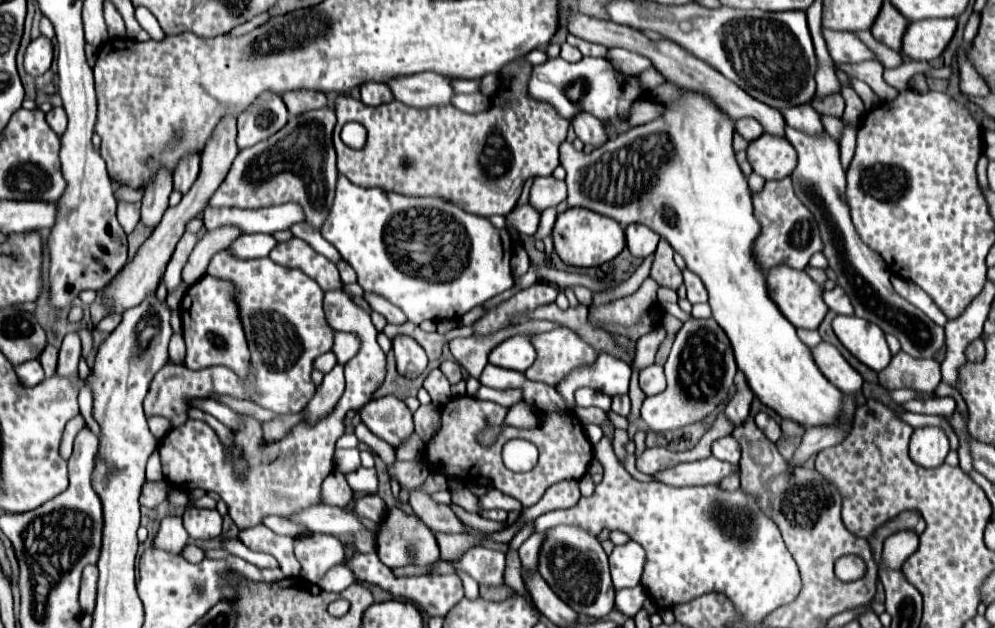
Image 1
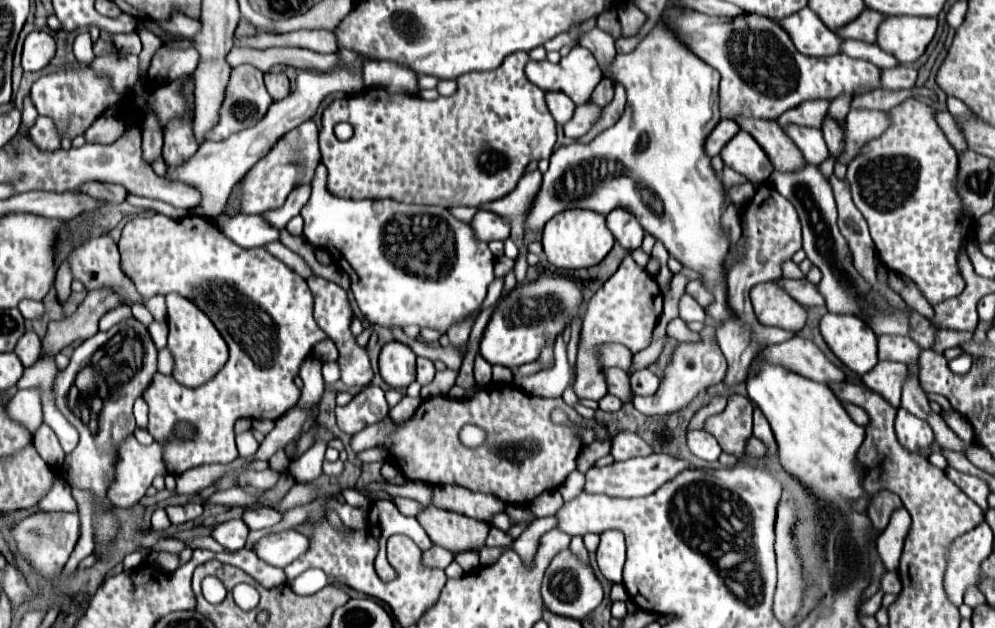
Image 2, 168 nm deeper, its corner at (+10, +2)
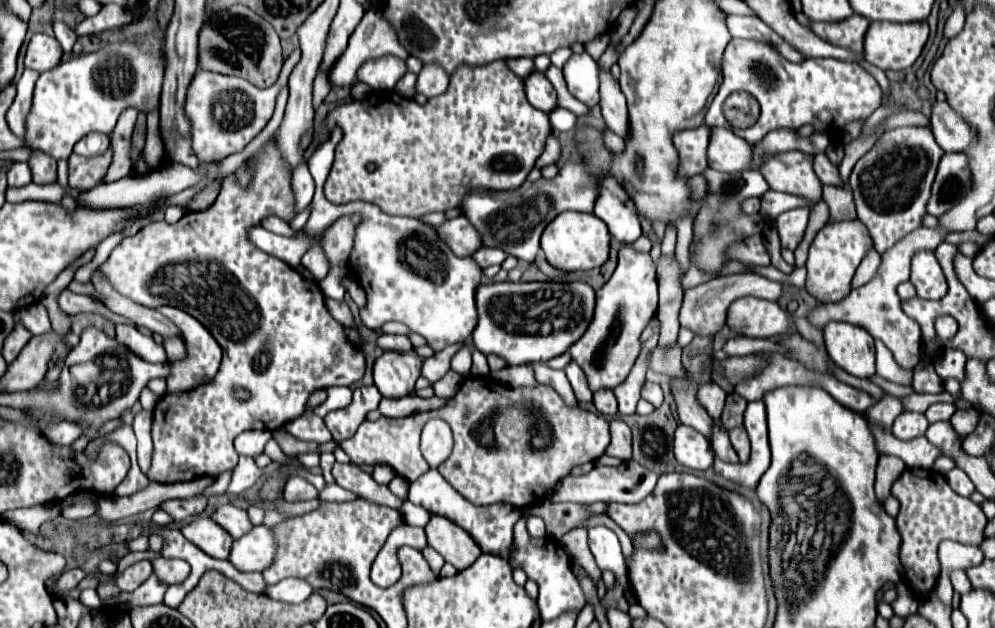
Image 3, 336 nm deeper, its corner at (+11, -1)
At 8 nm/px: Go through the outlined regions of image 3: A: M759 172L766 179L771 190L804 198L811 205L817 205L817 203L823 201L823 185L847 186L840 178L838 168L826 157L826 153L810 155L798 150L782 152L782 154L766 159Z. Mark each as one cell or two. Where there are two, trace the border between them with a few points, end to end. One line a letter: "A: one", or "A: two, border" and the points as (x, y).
A: two, border (813, 155), (813, 171), (823, 184)

